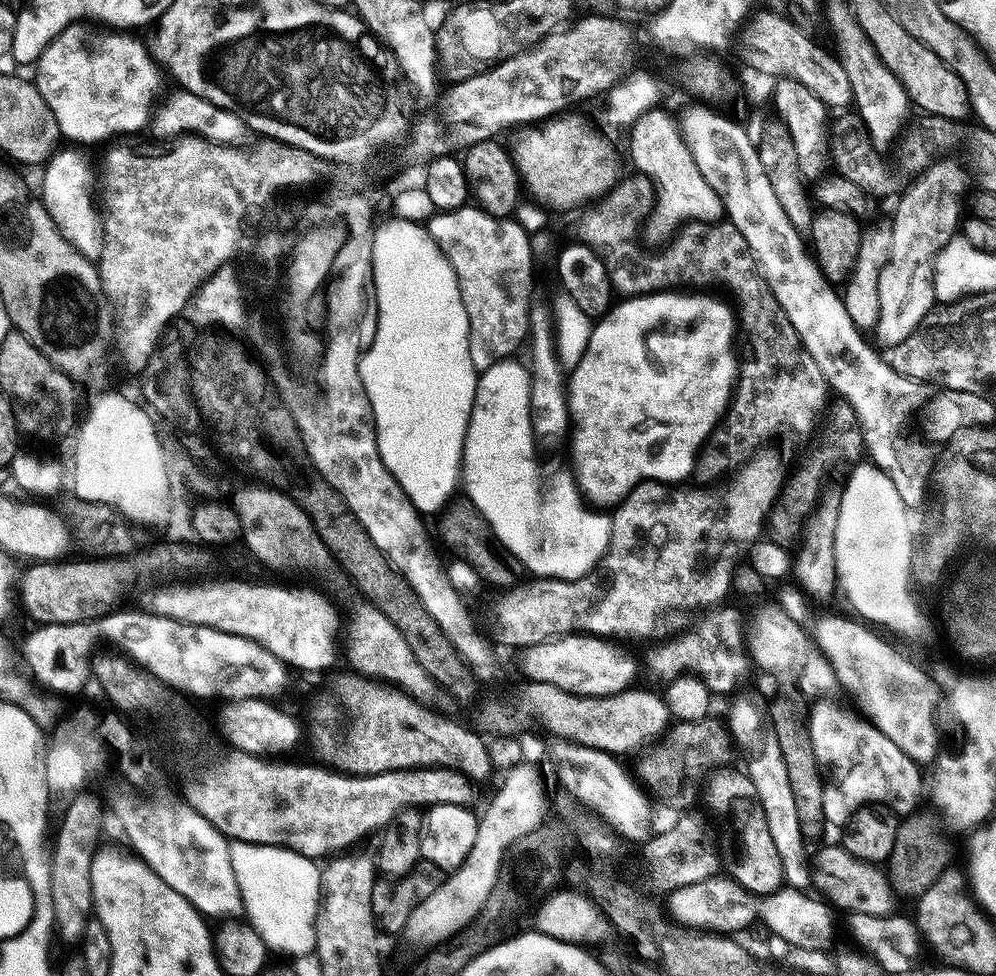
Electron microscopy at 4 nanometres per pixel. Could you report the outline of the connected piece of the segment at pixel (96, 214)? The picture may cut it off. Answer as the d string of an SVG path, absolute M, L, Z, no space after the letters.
M60 146L48 157L42 171L44 196L52 203L51 211L60 231L87 260L99 261L104 245L104 222L101 209L100 212L96 209L96 200L92 197L96 188L96 172L92 169L91 159L87 155L83 158L70 156L68 146Z

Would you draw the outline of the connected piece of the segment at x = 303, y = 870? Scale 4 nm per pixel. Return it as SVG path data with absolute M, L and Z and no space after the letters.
M236 842L231 845L231 849L234 874L244 899L246 918L251 927L273 953L274 951L285 952L289 958L313 955L316 950L316 915L320 909L321 865L315 860L307 860L297 852L265 844Z

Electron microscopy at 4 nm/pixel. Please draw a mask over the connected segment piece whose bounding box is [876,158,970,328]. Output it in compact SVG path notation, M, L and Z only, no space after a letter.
M936 158L899 193L898 199L900 201L896 204L896 217L892 220L892 233L888 236L889 256L885 258L884 265L879 265L878 268L876 291L878 292L878 300L884 300L884 328L888 328L888 324L892 324L892 320L904 320L904 312L908 312L908 309L914 305L913 303L892 304L892 300L904 300L904 296L914 296L916 271L924 263L927 265L934 261L940 249L946 247L957 235L962 224L960 204L962 208L970 192L968 180L970 184L969 169L967 172L958 161L938 160Z

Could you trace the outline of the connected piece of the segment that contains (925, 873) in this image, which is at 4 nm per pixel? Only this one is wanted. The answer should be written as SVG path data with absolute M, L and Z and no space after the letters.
M908 814L897 823L896 837L894 838L894 850L886 861L886 875L892 884L892 890L897 897L912 896L918 898L948 868L953 867L952 840L944 833L945 825L932 816L920 816L921 814Z

